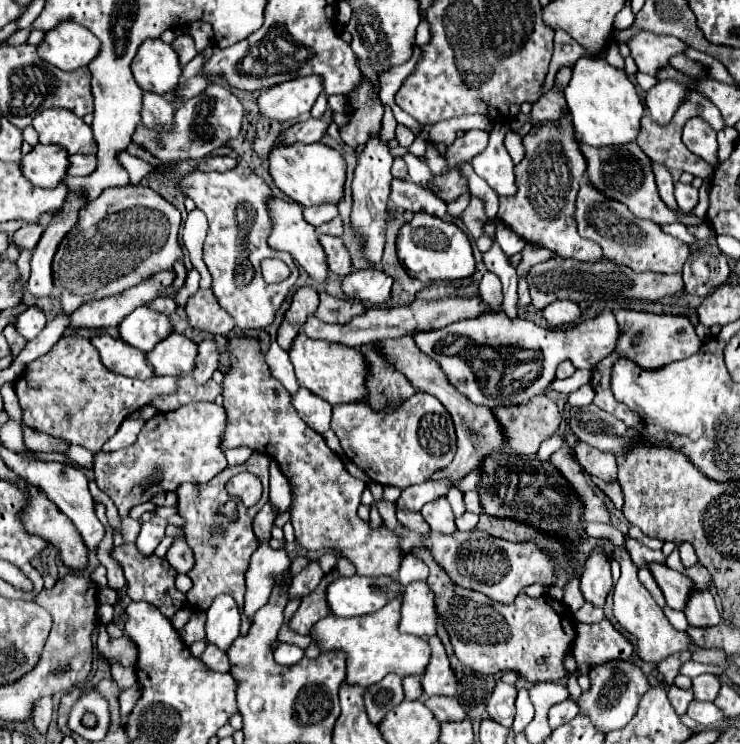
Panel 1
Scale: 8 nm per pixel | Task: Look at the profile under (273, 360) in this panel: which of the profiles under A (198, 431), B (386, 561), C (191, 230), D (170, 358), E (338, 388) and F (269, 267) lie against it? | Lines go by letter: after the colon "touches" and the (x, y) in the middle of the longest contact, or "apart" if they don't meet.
A: apart
B: touches (276, 377)
C: apart
D: apart
E: touches (292, 368)
F: apart

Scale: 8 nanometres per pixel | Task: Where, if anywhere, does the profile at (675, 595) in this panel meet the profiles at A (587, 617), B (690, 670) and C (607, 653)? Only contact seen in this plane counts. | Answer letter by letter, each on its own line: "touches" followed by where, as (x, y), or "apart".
A: apart
B: apart
C: apart

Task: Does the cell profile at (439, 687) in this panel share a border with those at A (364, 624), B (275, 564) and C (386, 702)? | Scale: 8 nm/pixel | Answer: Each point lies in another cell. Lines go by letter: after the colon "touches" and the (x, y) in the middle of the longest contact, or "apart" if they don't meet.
A: touches (429, 656)
B: apart
C: apart

